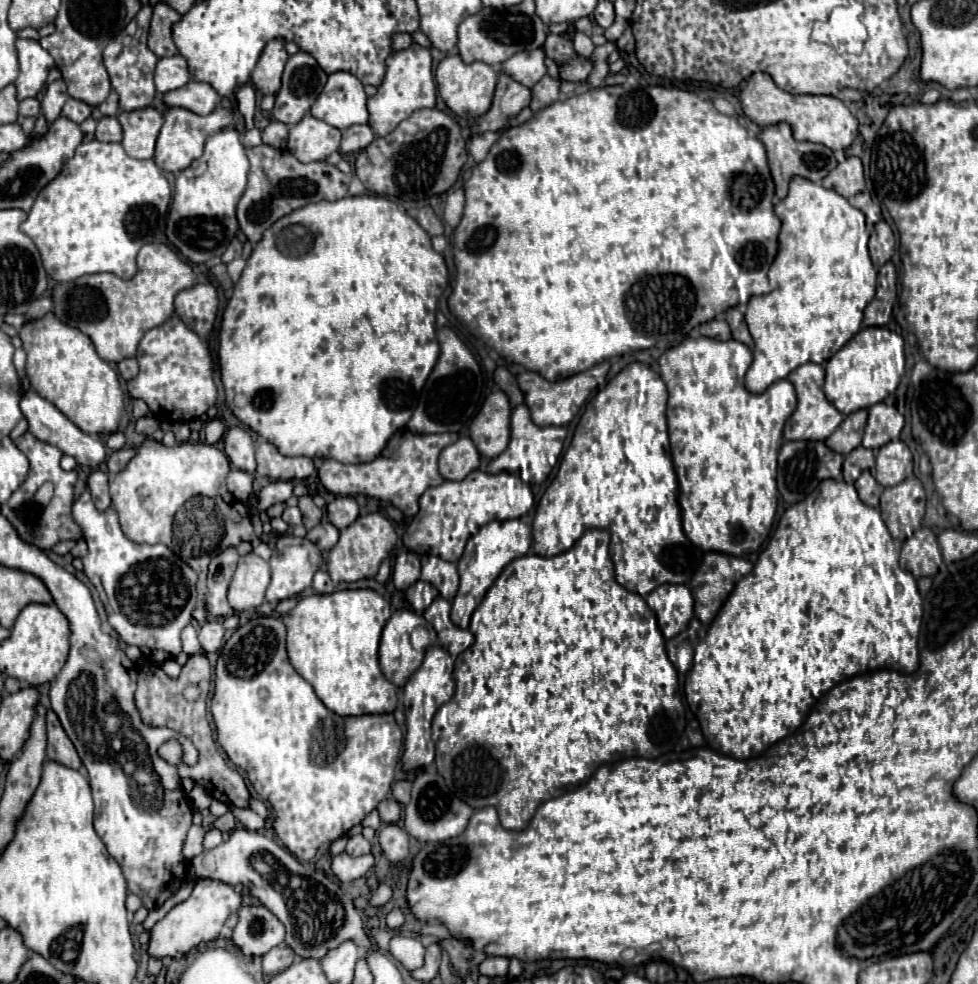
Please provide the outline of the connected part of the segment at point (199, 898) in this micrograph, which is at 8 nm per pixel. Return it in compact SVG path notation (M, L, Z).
M199 878L191 890L191 896L185 902L173 906L169 910L169 914L151 928L149 954L159 960L181 958L191 948L195 948L199 942L215 940L219 936L225 920L231 914L239 912L241 902L243 902L243 896L239 892L235 892L233 886L223 884L219 880L211 880L211 878Z

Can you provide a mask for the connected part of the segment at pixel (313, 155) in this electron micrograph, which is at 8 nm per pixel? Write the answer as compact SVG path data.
M305 114L301 122L289 128L287 148L299 162L317 162L337 152L339 142L341 132L337 128L313 118L311 114Z

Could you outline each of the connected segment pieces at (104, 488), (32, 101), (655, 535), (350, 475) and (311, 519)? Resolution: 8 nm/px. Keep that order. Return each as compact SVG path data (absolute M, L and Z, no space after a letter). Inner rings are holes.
M101 470L93 472L93 474L89 476L89 490L91 490L91 496L93 496L93 502L95 502L97 510L107 510L107 508L111 506L107 474L103 474Z
M27 98L19 104L19 116L37 116L41 112L41 104L37 98Z
M643 362L627 364L613 380L599 390L587 404L573 440L561 458L559 472L539 500L532 524L532 550L551 557L567 552L585 528L609 530L613 540L613 565L617 582L643 598L659 584L687 584L701 564L701 552L685 538L681 526L681 508L677 500L679 484L671 462L667 436L667 388L657 372Z
M407 428L397 430L393 438L387 442L385 450L367 464L343 464L337 460L325 460L319 468L319 480L321 484L331 492L339 496L355 496L365 494L373 496L377 500L391 502L395 508L399 508L405 516L415 516L419 512L419 498L421 494L431 488L439 486L443 482L439 470L437 470L437 458L441 450L458 439L457 434L414 434Z
M311 496L299 498L299 510L301 510L301 514L303 514L303 526L305 526L307 530L311 530L313 526L317 526L317 524L321 522L323 512L313 504Z

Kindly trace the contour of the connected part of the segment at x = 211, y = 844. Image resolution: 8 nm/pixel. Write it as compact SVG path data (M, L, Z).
M211 828L211 830L207 830L207 832L205 832L205 838L203 838L203 848L205 848L205 850L215 848L215 846L219 846L221 842L223 842L223 838L221 838L221 830Z

